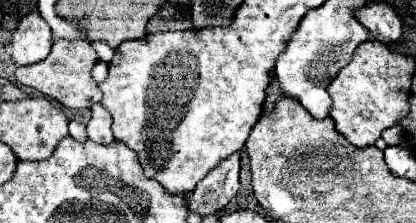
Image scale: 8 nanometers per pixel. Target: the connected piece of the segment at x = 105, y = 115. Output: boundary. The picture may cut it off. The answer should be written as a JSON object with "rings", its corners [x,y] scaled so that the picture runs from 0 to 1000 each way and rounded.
{"rings":[[[231,457],[216,493],[221,493],[221,529],[207,556],[212,619],[226,628],[226,637],[240,637],[240,646],[274,637],[274,601],[264,583],[264,565],[269,565],[269,511],[240,457]]]}

